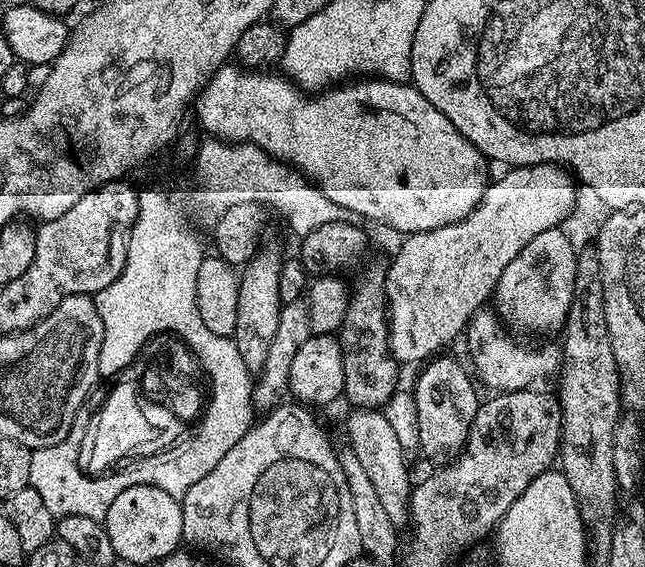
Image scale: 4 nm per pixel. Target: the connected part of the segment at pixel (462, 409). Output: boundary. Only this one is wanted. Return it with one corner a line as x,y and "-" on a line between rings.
448,354
429,359
419,369
420,377
412,392
412,408
416,411
416,440
420,443
425,458
433,460
433,465
436,466
455,460
462,451
470,434
470,422
474,422
474,414
482,403
481,397
476,397
477,385
469,369
464,369
454,357
444,355

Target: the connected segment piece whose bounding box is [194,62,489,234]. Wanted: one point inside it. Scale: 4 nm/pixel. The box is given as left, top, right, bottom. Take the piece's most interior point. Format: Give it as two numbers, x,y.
377,147

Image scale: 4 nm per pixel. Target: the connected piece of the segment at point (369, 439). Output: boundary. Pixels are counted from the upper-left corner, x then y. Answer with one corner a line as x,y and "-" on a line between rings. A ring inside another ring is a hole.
358,408
349,413
347,447
351,448
354,454
358,454
358,462
366,469
366,475
374,485
374,490
382,501
382,507
386,510
390,522
397,526
407,525
409,523
408,499
412,496
414,479
412,480
411,474
408,473
404,444
400,441
395,426
383,416
385,413
380,410

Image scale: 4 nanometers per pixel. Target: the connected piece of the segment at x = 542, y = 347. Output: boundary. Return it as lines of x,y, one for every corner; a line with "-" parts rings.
481,310
472,315
466,329
468,336
468,352
472,355
471,367
474,376
481,385
492,388
493,393
517,392
523,388
539,385
539,380
547,376
555,377
562,368
562,348
556,344
511,344
506,337
500,333
496,325
497,317
491,311

